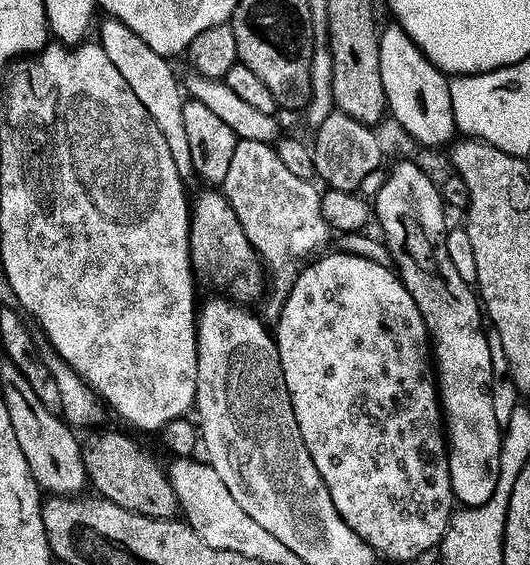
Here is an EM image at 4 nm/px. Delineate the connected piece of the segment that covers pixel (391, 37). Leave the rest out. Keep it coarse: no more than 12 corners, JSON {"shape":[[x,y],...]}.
{"shape":[[402,26],[378,35],[389,117],[420,145],[456,134],[450,78]]}

